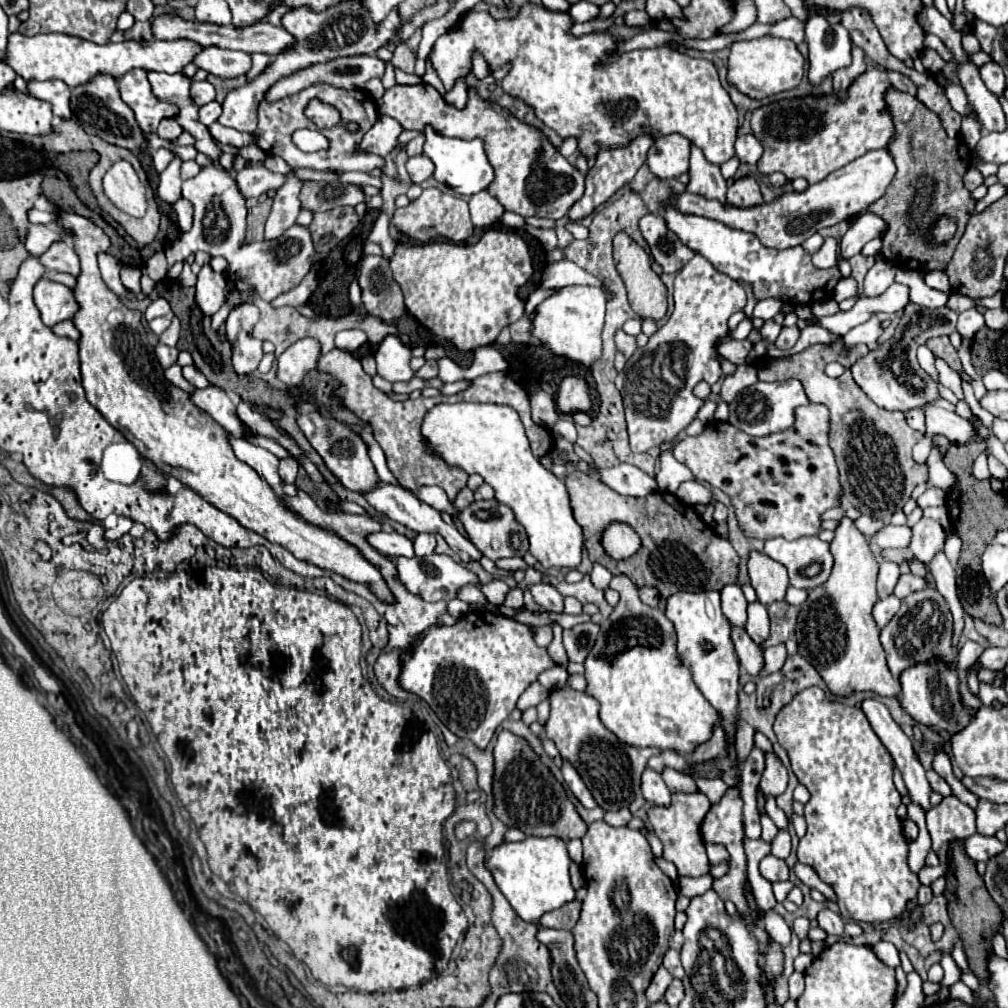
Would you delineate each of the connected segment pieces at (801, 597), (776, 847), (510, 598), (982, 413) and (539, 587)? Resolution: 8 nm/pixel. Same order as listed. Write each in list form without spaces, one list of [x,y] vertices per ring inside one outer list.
[[[789,587],[789,591],[787,591],[787,597],[785,597],[785,601],[787,601],[787,603],[791,603],[791,605],[795,605],[797,609],[800,609],[803,603],[806,601],[807,597],[807,590],[793,589],[793,587]]]
[[[779,829],[777,837],[771,841],[771,853],[779,859],[787,859],[791,851],[791,837],[789,837],[789,831],[787,829]]]
[[[519,587],[511,589],[511,591],[507,593],[503,605],[505,605],[505,607],[511,607],[511,609],[517,609],[517,611],[523,609],[523,591],[521,591]]]
[[[963,381],[963,393],[965,393],[965,399],[967,399],[971,411],[975,413],[975,417],[979,417],[981,423],[991,431],[991,427],[993,427],[993,415],[991,415],[989,411],[985,411],[985,409],[977,403],[977,399],[975,399],[975,395],[973,395],[973,387],[971,387],[969,383],[965,383],[965,381]]]
[[[535,583],[529,589],[531,589],[537,605],[541,605],[545,609],[551,609],[551,611],[563,611],[563,597],[553,585],[549,585],[549,583]]]

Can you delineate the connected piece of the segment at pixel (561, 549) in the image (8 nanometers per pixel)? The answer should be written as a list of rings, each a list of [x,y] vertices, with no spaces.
[[[439,403],[423,417],[421,435],[429,455],[469,475],[481,475],[495,489],[495,499],[509,505],[525,527],[529,551],[543,567],[575,569],[581,563],[583,533],[573,519],[565,483],[533,455],[515,409],[491,403]]]

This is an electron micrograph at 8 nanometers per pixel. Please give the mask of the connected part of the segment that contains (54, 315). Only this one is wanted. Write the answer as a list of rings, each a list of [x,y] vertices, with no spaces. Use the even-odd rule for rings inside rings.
[[[39,279],[39,283],[35,283],[33,301],[47,327],[71,319],[77,311],[77,301],[73,299],[71,289],[47,279]]]

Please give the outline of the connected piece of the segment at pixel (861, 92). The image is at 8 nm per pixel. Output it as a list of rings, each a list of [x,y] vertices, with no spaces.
[[[871,69],[865,71],[847,91],[847,99],[841,101],[835,93],[827,95],[827,97],[803,97],[803,99],[791,99],[791,101],[777,101],[771,103],[767,107],[759,107],[753,111],[751,117],[751,129],[755,133],[755,137],[759,135],[761,143],[763,143],[763,155],[757,163],[759,171],[765,175],[771,175],[775,171],[783,173],[789,181],[803,177],[807,179],[809,185],[823,181],[831,171],[845,167],[847,163],[851,163],[853,159],[865,155],[867,151],[873,149],[883,149],[893,138],[895,133],[892,117],[887,111],[884,100],[885,89],[887,87],[895,87],[899,91],[907,91],[909,95],[917,95],[917,87],[915,83],[895,71],[881,71],[881,69]]]

